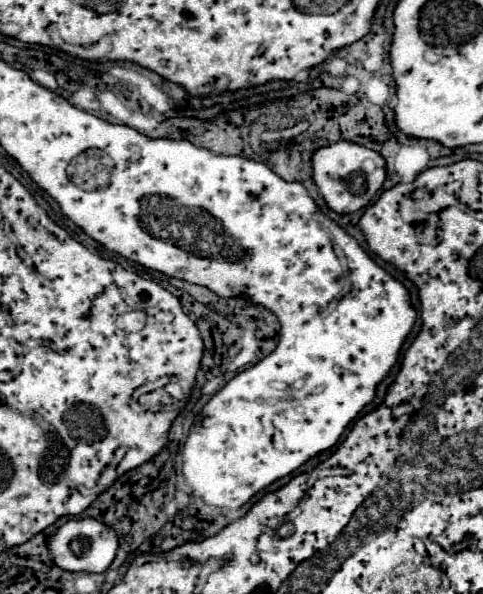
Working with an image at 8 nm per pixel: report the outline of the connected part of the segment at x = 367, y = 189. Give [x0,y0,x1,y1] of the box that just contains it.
[312,141,386,213]

